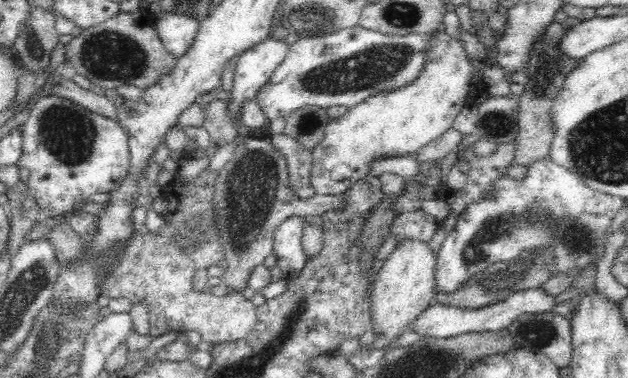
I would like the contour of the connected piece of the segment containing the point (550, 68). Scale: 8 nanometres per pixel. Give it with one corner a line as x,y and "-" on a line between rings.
553,19
549,27
545,27
543,37
539,37
533,47
529,49
529,59
525,72
529,76
529,81
525,83
523,94
518,99
518,126
519,133
517,141
517,151
512,163
527,167
531,161
545,158
550,153
551,143
555,138
555,126
551,120
553,113
553,101
557,99
559,91
565,85
567,75
581,65
583,59
575,59
565,55
558,49
558,43
565,33
565,27

